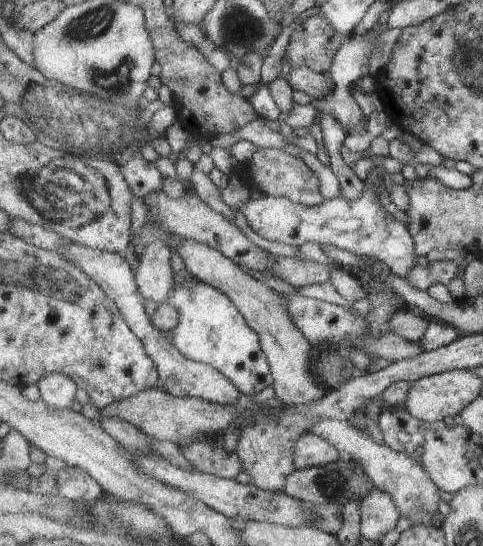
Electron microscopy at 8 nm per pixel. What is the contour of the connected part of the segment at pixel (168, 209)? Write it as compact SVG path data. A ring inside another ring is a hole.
M161 190L146 198L146 201L148 201L148 205L151 205L152 212L161 219L161 222L172 234L210 244L214 249L220 250L225 256L232 258L239 266L278 277L275 272L275 264L279 259L268 250L256 245L254 241L246 237L244 231L232 219L208 205L208 202L205 202L200 196L190 193L184 199L177 200Z

